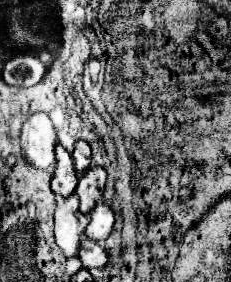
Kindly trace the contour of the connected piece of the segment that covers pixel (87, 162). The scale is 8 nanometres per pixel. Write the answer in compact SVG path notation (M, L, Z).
M85 141L75 143L75 151L71 157L75 161L75 169L79 175L83 175L91 167L91 147Z

